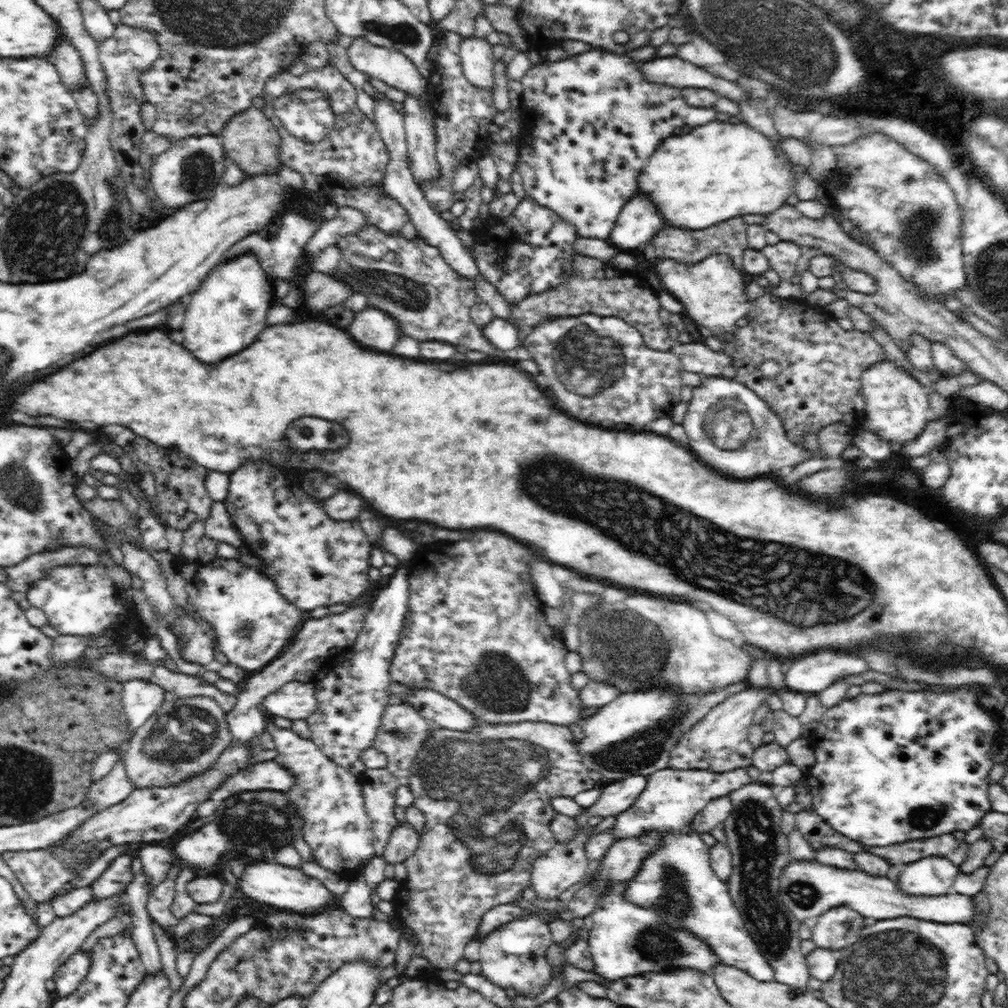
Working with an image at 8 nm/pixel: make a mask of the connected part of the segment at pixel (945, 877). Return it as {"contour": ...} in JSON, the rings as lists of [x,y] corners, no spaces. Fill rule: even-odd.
{"contour":[[[927,856],[902,866],[896,885],[910,895],[947,895],[958,873],[959,868],[947,858]]]}

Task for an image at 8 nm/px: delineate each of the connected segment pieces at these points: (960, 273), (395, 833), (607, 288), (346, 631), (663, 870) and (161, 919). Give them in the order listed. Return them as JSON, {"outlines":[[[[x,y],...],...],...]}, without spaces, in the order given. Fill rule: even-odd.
{"outlines":[[[[872,134],[872,136],[862,136],[862,138],[858,138],[856,142],[850,142],[850,144],[844,145],[836,145],[836,167],[835,171],[842,170],[846,176],[849,176],[848,182],[844,182],[841,185],[838,185],[836,189],[834,189],[834,204],[841,213],[842,217],[845,218],[846,221],[852,221],[854,223],[854,227],[858,227],[860,229],[860,234],[867,237],[868,241],[866,246],[874,249],[876,253],[878,253],[878,257],[880,259],[884,259],[885,262],[888,262],[895,270],[907,280],[910,280],[914,286],[920,288],[920,291],[926,293],[926,295],[930,295],[930,297],[934,297],[936,301],[940,301],[940,303],[944,303],[945,298],[952,294],[954,295],[957,289],[960,289],[962,286],[967,284],[965,268],[964,268],[964,257],[963,257],[963,249],[962,249],[962,240],[961,240],[961,223],[962,223],[962,209],[959,208],[957,204],[954,191],[950,189],[948,183],[944,179],[944,176],[940,175],[939,172],[929,163],[926,162],[923,158],[916,156],[914,153],[908,151],[906,147],[902,146],[902,144],[898,143],[896,140],[892,140],[892,138],[888,138],[888,136],[884,136],[884,134]]],[[[400,824],[392,830],[383,857],[386,862],[396,864],[409,859],[419,847],[421,834],[410,824]]],[[[576,255],[573,263],[573,274],[567,277],[564,287],[556,288],[540,294],[530,294],[510,304],[510,322],[520,322],[520,326],[536,326],[536,322],[544,322],[558,316],[580,316],[596,313],[598,316],[614,316],[626,321],[628,325],[638,329],[642,334],[645,344],[653,350],[668,352],[673,348],[674,342],[669,336],[666,325],[658,317],[660,302],[657,292],[647,286],[642,277],[634,274],[623,273],[617,278],[606,278],[605,267],[601,260]]],[[[350,604],[342,613],[332,614],[326,618],[312,618],[304,622],[300,632],[295,634],[292,642],[284,648],[280,655],[270,661],[264,668],[252,672],[252,676],[246,680],[244,688],[238,694],[238,702],[228,712],[226,721],[232,735],[233,746],[247,746],[253,748],[253,756],[249,766],[254,766],[266,758],[262,758],[260,737],[266,732],[266,720],[264,720],[262,706],[266,696],[277,692],[281,686],[290,682],[318,683],[324,676],[332,672],[336,665],[342,662],[344,656],[354,648],[354,643],[364,628],[364,620],[370,612],[370,604]]],[[[670,767],[649,774],[646,778],[646,788],[640,792],[636,800],[621,814],[616,816],[613,830],[614,840],[639,837],[650,831],[660,831],[662,840],[658,848],[648,854],[636,872],[634,878],[628,881],[626,886],[626,899],[640,907],[652,907],[674,919],[676,928],[686,929],[704,943],[710,945],[710,949],[719,956],[724,965],[732,966],[747,972],[752,978],[759,981],[774,981],[774,969],[768,965],[758,945],[746,928],[740,909],[734,904],[729,893],[726,881],[720,880],[710,866],[709,847],[700,839],[700,833],[690,829],[690,822],[696,818],[696,814],[715,798],[727,796],[729,792],[751,782],[750,774],[746,767],[735,768],[728,772],[712,772],[708,769],[673,769]]],[[[172,866],[168,872],[168,878],[164,879],[158,886],[153,887],[149,892],[146,909],[150,913],[152,920],[166,929],[168,926],[176,926],[180,924],[181,919],[176,918],[172,914],[172,902],[174,902],[174,880],[176,880],[178,873],[182,867]]]]}

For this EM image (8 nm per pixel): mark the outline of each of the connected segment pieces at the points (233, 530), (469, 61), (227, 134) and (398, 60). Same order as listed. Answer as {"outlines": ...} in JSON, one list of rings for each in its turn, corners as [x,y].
{"outlines":[[[[214,501],[211,504],[208,518],[203,522],[205,536],[217,542],[227,542],[234,547],[244,546],[243,538],[239,530],[234,526],[226,505],[222,501]]],[[[464,37],[459,55],[465,77],[478,88],[494,88],[494,64],[497,59],[492,53],[492,45],[478,37]]],[[[251,106],[236,113],[221,128],[221,139],[225,148],[226,159],[236,163],[246,175],[276,173],[282,162],[279,162],[279,144],[281,136],[277,128],[268,119],[266,111]]],[[[366,37],[353,38],[351,45],[347,48],[347,54],[351,65],[365,75],[378,78],[378,80],[382,80],[388,86],[399,88],[406,94],[424,95],[428,86],[428,78],[422,76],[418,72],[417,66],[404,54],[394,49],[374,45]]]]}

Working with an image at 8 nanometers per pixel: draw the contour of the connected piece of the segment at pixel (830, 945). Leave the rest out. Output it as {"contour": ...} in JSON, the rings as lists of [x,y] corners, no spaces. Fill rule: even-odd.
{"contour":[[[848,906],[829,908],[811,923],[811,939],[818,948],[844,951],[858,940],[864,919]]]}

